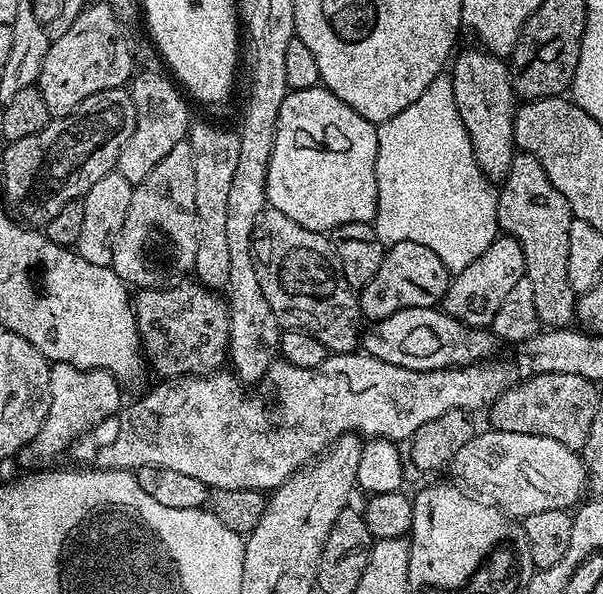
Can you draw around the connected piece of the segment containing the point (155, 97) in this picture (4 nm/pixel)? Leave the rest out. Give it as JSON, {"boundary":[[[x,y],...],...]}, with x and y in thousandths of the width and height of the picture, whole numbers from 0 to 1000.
{"boundary":[[[244,118],[239,125],[226,123],[214,140],[214,157],[224,177],[224,214],[221,229],[214,229],[201,249],[194,291],[219,310],[240,303],[240,296],[247,296],[247,290],[254,290],[254,283],[280,263],[280,254],[312,231],[320,204],[318,194],[310,194],[312,167],[300,157],[299,146],[275,123],[270,125]]]}

